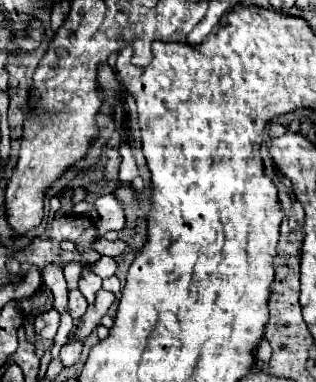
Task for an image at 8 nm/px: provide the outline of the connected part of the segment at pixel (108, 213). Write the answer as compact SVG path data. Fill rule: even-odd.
M102 195L102 197L96 199L94 205L96 205L98 213L100 213L100 221L96 223L100 237L110 229L120 231L124 227L124 211L122 211L122 207L116 201L114 195Z

